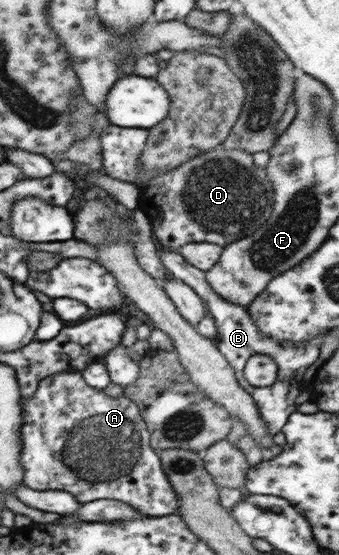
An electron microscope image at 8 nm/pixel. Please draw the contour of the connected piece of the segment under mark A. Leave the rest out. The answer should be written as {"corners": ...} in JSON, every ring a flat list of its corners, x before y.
{"corners":[[59,372,41,380,37,391,31,395,31,398,27,397,25,399,25,403,22,403,22,419,23,451,21,459,23,471,25,471,25,474,23,474,23,483,25,483,26,488,38,491,63,490,73,494,80,503,99,499,115,499,131,505,131,507,137,509,143,516,149,517,162,517,173,513,177,514,177,511,179,511,179,496,175,494,173,486,171,486,169,480,167,480,167,476,165,476,165,472,163,472,158,452,151,447,150,432,148,431,147,424,145,424,137,404,125,396,125,394,113,398,108,396,103,389,99,390,89,386,80,372]]}

